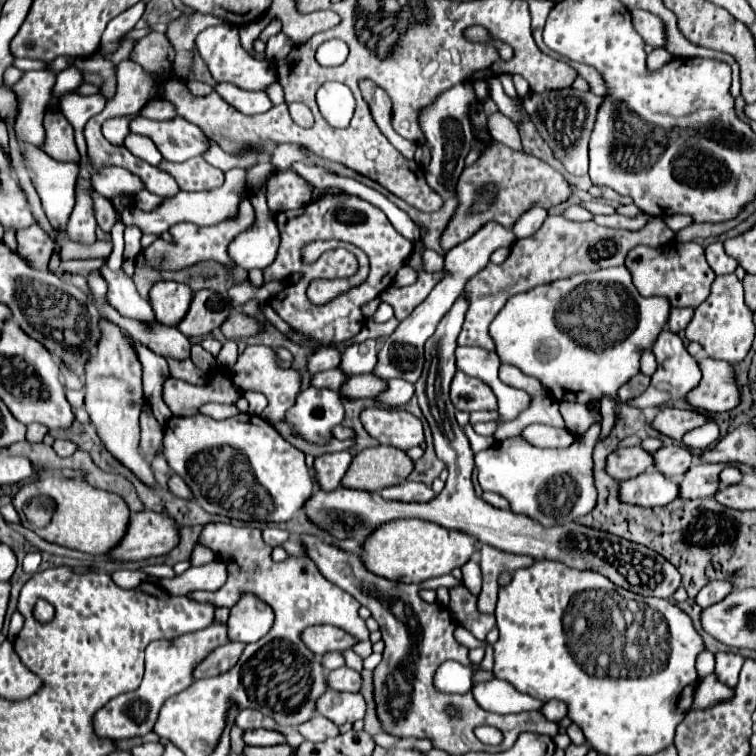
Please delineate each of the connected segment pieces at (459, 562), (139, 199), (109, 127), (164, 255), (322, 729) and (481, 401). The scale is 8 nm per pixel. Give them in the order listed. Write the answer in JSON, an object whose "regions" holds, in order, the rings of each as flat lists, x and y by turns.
{"regions":[[[397,519,381,525,363,545,363,561,373,573,405,583,423,583,431,577,451,573,455,567,463,567,477,551,477,539,463,531,445,529,421,519]],[[143,190,135,196,134,205,141,210,151,211,156,209,164,199,164,197]],[[115,117,107,119,103,123,103,135,113,143,113,145,123,145,125,137,130,133,129,124,131,117]],[[247,199,243,203,243,209,239,209,239,215,237,219,231,219,223,225,213,225,213,227,199,227,199,225,173,225,169,229,169,233,173,235,175,243,167,243,163,239,157,239,151,247,145,249,145,259,151,263,151,265,157,265,157,261,163,261,163,269,183,269,183,267,189,267,197,261,205,261,205,259,215,259,223,265,233,265,233,261,229,259,227,255,227,245,231,243,231,239,235,235,239,235,243,229,251,227,255,223,255,213,253,213,253,205,251,201]],[[311,717,307,723,299,725,299,733,309,741,325,741,327,737,337,737,339,727,333,721,327,721,327,717]],[[455,373,451,383,451,401,459,411,481,411,497,409,497,397,489,385,465,373]]]}

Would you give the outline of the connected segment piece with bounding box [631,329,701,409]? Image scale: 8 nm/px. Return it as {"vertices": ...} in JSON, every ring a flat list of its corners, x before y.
{"vertices":[[663,329,659,333,655,345,653,345,653,353,657,357,659,367,657,367,655,375,651,377,651,385,649,385,649,389,641,397,637,397,637,399,631,401,635,407,641,407,641,409,645,409,645,407,657,407,657,405,663,405,663,403,667,405,667,403,671,403,675,399,683,399,701,381,701,369,699,369,695,357,691,357,687,353,687,349,683,347,679,335]]}

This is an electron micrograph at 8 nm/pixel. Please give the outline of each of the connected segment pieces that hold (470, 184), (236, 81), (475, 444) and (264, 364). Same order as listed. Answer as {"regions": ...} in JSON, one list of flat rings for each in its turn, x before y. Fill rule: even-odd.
{"regions":[[[489,139,485,143,485,149,481,151,479,159,475,161,474,165,466,166,462,171,457,185,456,198,459,202,457,213,455,217,449,221,449,227,445,229,443,237,441,237,441,245,445,251,449,251,451,247,455,247,455,243,459,245,461,241,465,241,472,235,475,235,487,221,495,221,499,225,503,225,505,229,511,229,515,225,515,221,529,211,531,207,543,207,543,209,551,209,555,205,565,203,573,193,573,187,567,183,567,179,553,169,551,165,539,161,533,155,525,155,521,151,509,149,507,145],[495,185,498,191,495,193,495,198,492,201,490,209,484,213,475,213,469,215,469,209,474,203,477,194,486,186]],[[223,23,223,25,207,27,199,33,199,37,195,39,195,45,199,49,201,59,207,63,207,67,209,67,209,71,217,83,229,81,233,85,239,85,241,89,257,91,257,89,267,89,271,83,277,81,275,63,271,59,257,59,241,47,237,25]],[[465,427,465,435,469,437,471,447,473,447,473,451,475,451,475,453,477,453,477,451,483,451,483,449,487,449,487,447,491,447,491,445,493,445,493,439,491,439,491,437,477,435,477,433,473,431,473,427]],[[247,345,247,349,239,355,237,363,233,365,233,381,243,391,259,391,269,399,269,407,263,411,263,419,271,425,283,421,287,409,295,405,295,397,301,391,301,373,293,367,283,369,277,365,277,353,265,345]]]}

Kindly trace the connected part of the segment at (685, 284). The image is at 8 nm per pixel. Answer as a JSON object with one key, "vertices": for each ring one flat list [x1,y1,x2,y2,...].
{"vertices":[[671,241,659,249,649,247,649,245,639,245,631,249,625,257,625,267,633,277,633,283,637,291,643,297,667,297,671,307,697,307,701,305,709,293,711,293,711,283,715,281,715,273,709,267,705,259,705,251,697,243,679,243]]}

